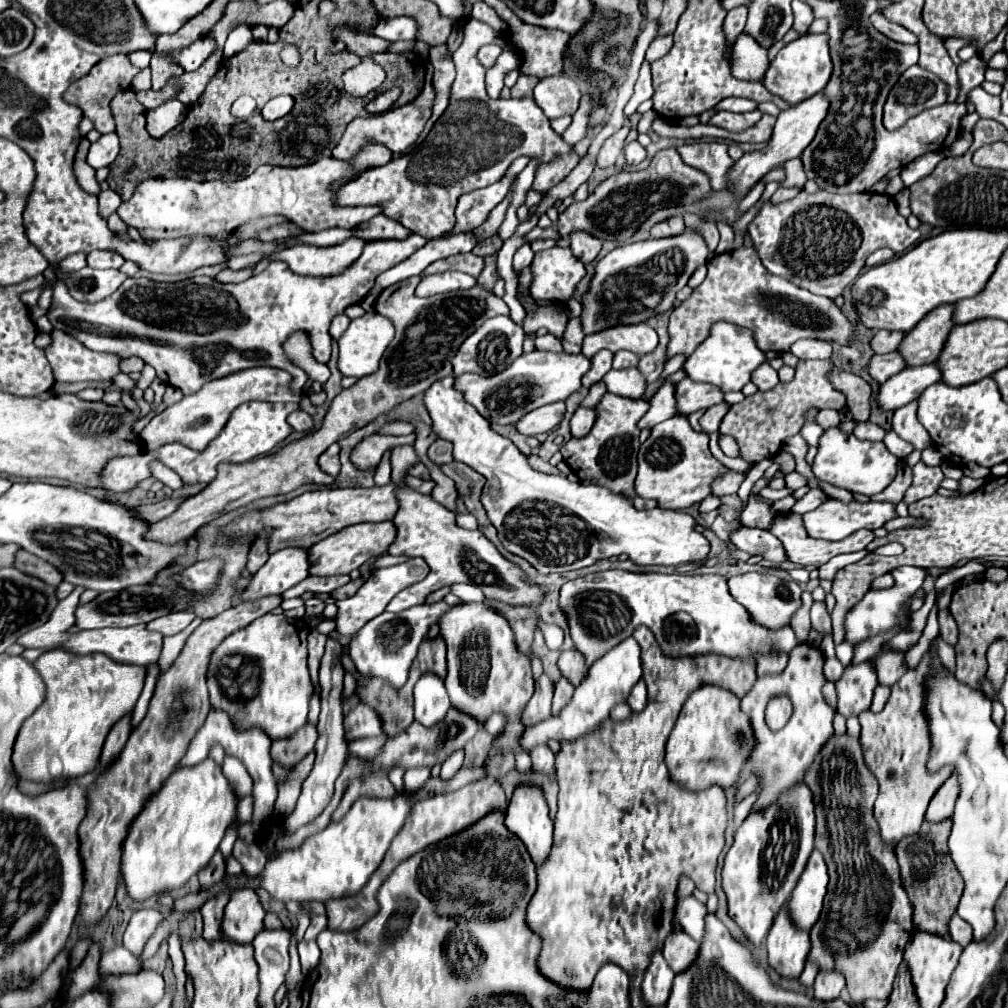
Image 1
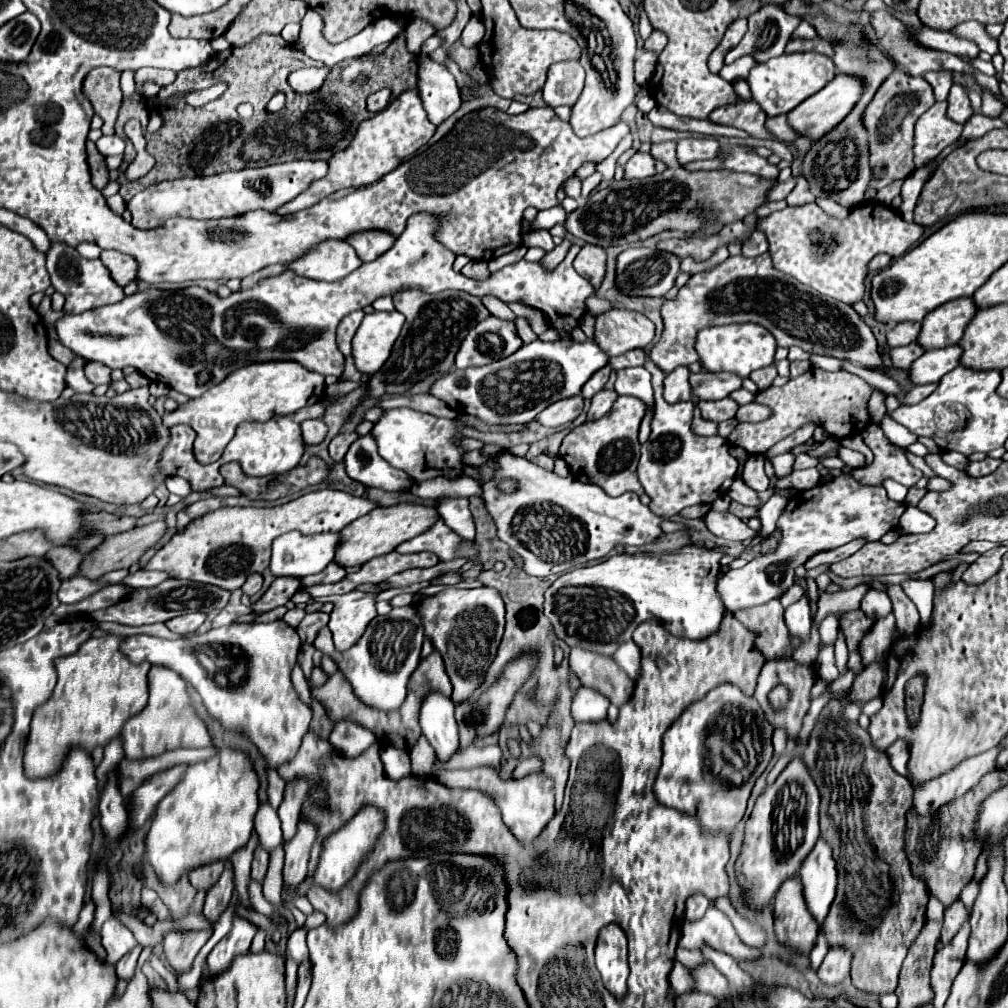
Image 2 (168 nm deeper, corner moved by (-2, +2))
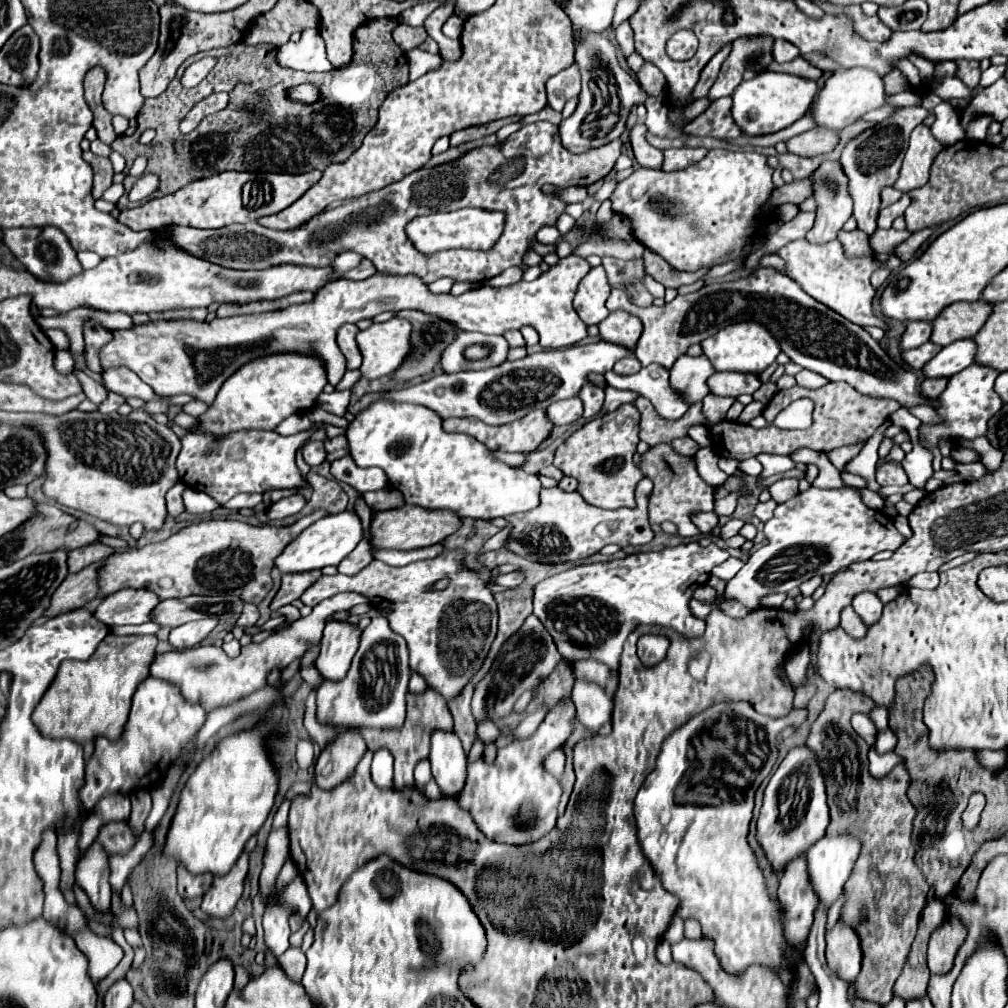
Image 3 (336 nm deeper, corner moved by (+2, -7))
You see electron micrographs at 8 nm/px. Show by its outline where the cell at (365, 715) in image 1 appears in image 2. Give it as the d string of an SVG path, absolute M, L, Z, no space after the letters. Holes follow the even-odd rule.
M340 720L340 722L334 724L328 742L340 754L346 754L348 758L352 758L352 756L362 754L370 744L374 744L376 738L374 738L374 734L370 730L362 728L360 724L350 722L350 720Z

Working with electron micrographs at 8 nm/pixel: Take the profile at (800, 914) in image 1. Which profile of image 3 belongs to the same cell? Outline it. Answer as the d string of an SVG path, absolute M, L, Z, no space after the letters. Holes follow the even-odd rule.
M832 835L832 837L822 837L814 847L808 849L806 853L806 863L808 863L808 873L812 881L812 889L818 895L818 907L832 907L836 899L842 895L842 887L850 875L850 867L854 865L854 859L858 857L860 851L860 841L848 835Z

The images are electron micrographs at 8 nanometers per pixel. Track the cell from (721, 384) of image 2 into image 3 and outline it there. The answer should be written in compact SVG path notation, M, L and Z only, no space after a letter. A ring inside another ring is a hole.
M732 371L714 373L708 381L708 389L718 397L740 397L742 393L754 393L762 383L758 375L734 375Z

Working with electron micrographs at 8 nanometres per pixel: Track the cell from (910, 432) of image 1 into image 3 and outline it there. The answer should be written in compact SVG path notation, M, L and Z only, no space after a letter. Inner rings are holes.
M924 379L924 383L920 385L920 393L926 397L926 399L938 399L938 395L944 391L948 379Z

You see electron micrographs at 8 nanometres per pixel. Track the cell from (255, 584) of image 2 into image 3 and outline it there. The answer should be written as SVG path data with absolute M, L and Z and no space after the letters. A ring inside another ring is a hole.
M246 603L244 609L242 609L242 615L240 615L240 619L238 619L236 625L246 625L246 627L250 627L250 625L254 625L256 621L258 621L258 609L256 609L256 605Z

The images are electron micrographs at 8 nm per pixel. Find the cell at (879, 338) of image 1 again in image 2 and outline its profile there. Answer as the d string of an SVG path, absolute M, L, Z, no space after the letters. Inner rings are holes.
M902 322L902 324L896 324L886 334L888 336L888 344L892 348L896 348L896 346L906 346L906 344L914 342L918 338L918 334L920 334L920 326L922 326L920 322Z

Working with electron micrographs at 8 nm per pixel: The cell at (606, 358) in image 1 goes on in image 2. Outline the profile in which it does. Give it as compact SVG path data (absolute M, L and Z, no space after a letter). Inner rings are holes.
M604 366L596 374L592 374L592 378L582 388L582 396L590 400L596 392L600 392L604 388L604 384L608 382L608 374L610 374L610 366Z

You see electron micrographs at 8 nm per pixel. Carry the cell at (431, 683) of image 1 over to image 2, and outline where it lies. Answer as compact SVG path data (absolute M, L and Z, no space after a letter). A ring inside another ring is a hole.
M438 692L430 694L420 708L420 726L440 760L450 760L450 756L460 750L454 704L450 698Z

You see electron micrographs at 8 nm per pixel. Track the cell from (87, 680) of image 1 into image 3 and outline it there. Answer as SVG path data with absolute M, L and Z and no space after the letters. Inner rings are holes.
M108 633L90 659L62 661L54 683L34 709L32 719L38 731L50 739L72 739L80 745L94 741L98 735L120 737L128 723L132 695L138 683L150 675L148 667L156 653L156 643L154 635L118 637Z

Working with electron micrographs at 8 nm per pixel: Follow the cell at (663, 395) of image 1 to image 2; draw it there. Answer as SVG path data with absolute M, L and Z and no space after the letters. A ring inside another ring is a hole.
M678 366L670 374L666 374L664 400L670 402L670 404L680 402L680 400L690 400L690 402L698 404L698 398L694 398L688 378L690 378L690 368L688 366Z

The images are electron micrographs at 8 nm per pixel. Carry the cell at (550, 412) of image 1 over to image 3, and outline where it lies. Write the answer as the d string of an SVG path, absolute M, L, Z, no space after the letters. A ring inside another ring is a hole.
M572 397L560 403L552 403L546 409L546 417L552 425L572 425L582 417L582 401L578 397Z

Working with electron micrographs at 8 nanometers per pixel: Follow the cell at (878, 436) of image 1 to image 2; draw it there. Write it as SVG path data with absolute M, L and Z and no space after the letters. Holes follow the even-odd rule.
M904 449L904 450L906 450L906 456L907 456L909 462L912 464L912 466L921 470L925 477L927 477L927 478L937 477L937 475L926 464L924 458L912 454L907 449Z

